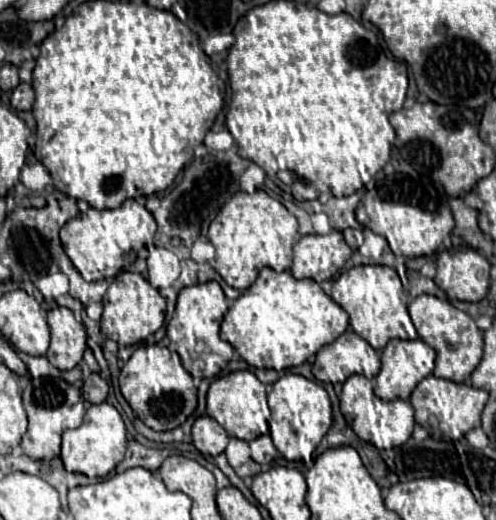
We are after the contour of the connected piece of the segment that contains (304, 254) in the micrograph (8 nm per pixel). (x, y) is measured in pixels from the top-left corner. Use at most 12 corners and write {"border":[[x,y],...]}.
{"border":[[337,230],[293,246],[291,274],[323,282],[351,254]]}

